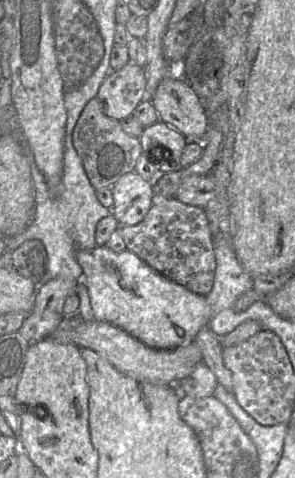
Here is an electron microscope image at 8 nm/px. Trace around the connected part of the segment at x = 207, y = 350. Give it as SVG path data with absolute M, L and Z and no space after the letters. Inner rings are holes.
M207 326L198 332L195 343L201 349L203 362L215 375L217 382L232 391L232 374L224 364L219 338Z

